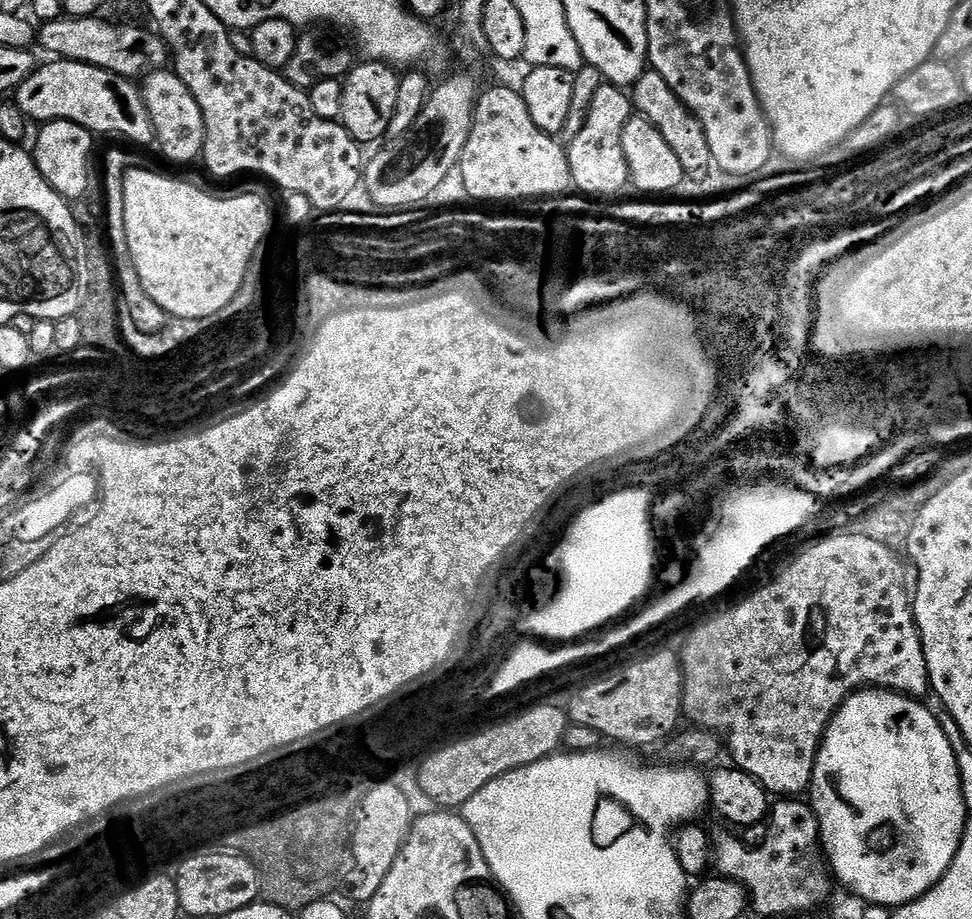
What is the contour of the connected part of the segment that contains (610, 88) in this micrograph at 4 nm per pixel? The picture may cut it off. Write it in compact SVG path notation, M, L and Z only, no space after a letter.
M601 83L598 94L590 102L586 123L582 131L567 141L566 151L572 188L581 196L589 198L616 198L630 184L626 154L622 150L622 130L634 115L632 97L616 84Z

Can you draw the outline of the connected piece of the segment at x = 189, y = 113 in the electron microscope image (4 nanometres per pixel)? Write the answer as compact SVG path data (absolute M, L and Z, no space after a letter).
M172 70L152 72L143 77L139 90L150 116L155 143L160 143L161 154L176 164L199 161L204 150L202 110L194 94L190 94L186 82L182 82L182 78L178 78Z

